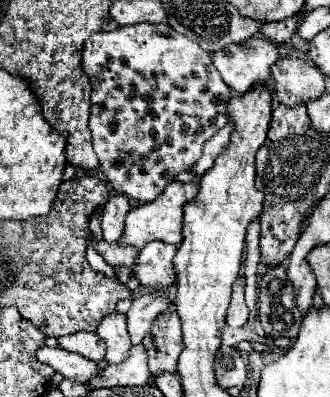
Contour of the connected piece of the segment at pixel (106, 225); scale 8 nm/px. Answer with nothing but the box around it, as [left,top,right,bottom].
[101,194,131,242]

